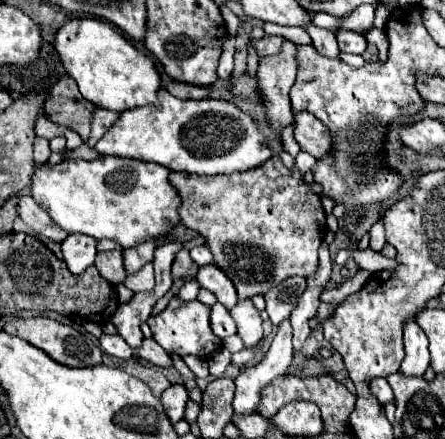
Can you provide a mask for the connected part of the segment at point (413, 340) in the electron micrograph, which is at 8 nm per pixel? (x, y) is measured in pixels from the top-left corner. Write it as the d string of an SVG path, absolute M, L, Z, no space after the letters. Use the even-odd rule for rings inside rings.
M415 320L405 324L405 358L401 362L401 374L409 378L419 378L429 368L429 340L421 332Z

